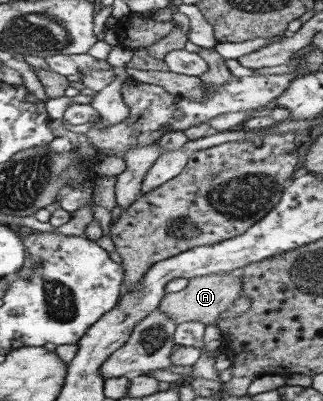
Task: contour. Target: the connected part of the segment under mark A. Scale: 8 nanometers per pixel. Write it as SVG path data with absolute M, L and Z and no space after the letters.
M236 270L231 272L222 272L222 274L210 274L208 276L198 276L188 279L188 284L180 292L165 294L156 312L164 314L176 325L188 320L202 322L204 327L214 325L218 315L232 305L234 299L242 291L242 278Z

